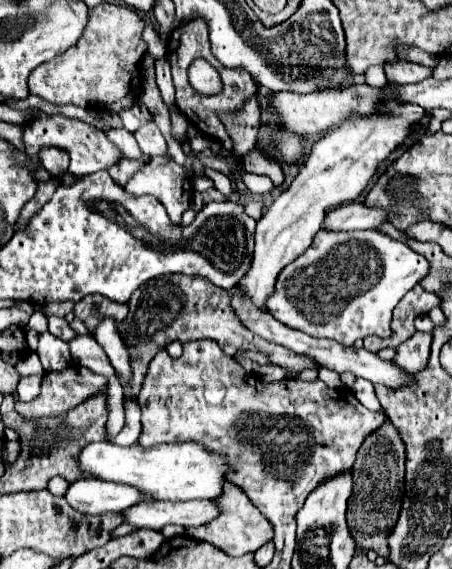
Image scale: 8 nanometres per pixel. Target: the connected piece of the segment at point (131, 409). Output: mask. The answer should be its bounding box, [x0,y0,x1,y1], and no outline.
[115,398,141,444]

